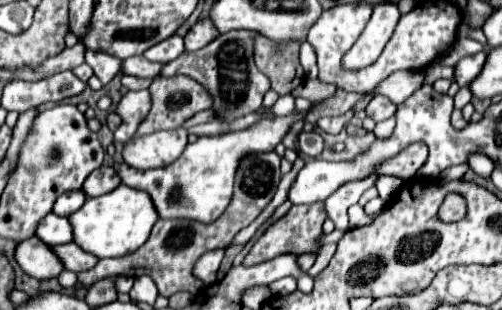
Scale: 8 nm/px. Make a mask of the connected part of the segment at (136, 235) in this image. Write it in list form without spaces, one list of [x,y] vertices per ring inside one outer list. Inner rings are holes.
[[[118,185],[114,191],[88,199],[76,213],[68,217],[72,225],[74,243],[80,245],[86,253],[92,253],[98,259],[106,257],[124,257],[134,253],[146,243],[150,231],[158,219],[158,213],[148,197],[148,193]]]

